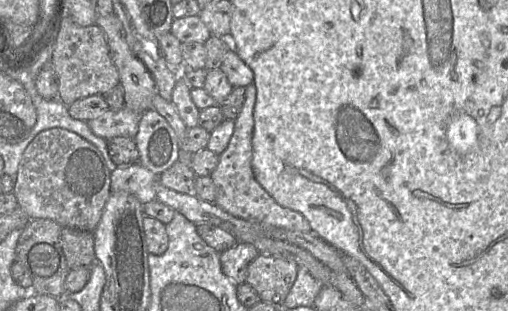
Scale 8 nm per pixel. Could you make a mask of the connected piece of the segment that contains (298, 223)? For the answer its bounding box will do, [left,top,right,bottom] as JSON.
[210,86,310,232]

